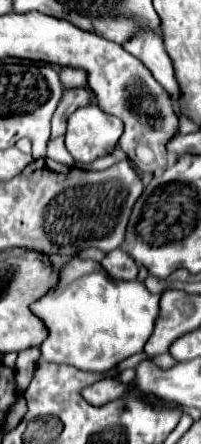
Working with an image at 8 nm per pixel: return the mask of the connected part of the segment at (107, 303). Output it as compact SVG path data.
M74 257L66 267L60 269L60 283L56 285L56 289L36 301L36 305L32 305L32 311L48 327L48 339L40 345L42 357L46 361L66 363L82 371L104 373L110 371L116 363L144 351L144 345L150 339L160 313L160 293L150 293L138 279L116 281L104 271L98 261L84 261L80 257Z

